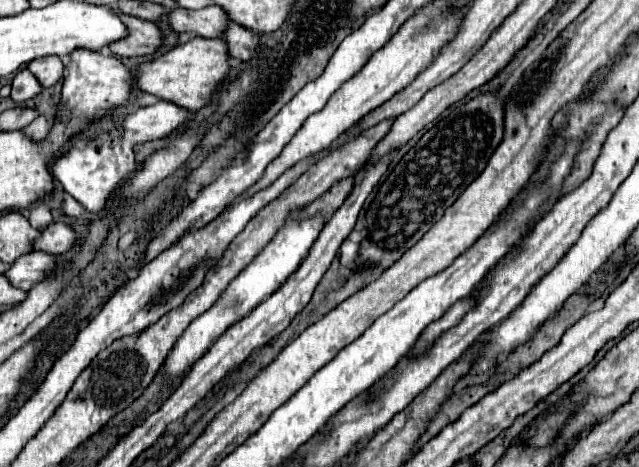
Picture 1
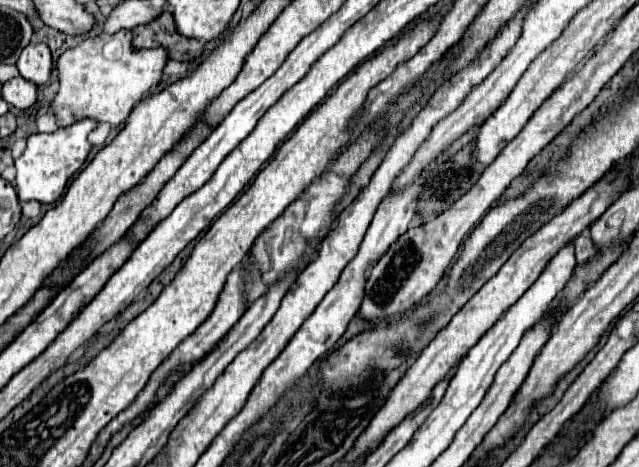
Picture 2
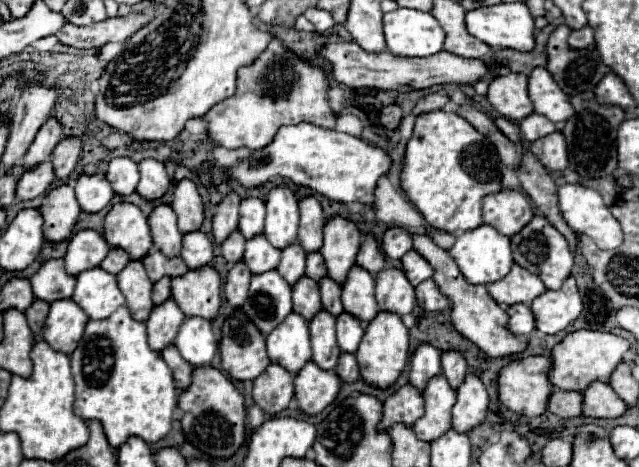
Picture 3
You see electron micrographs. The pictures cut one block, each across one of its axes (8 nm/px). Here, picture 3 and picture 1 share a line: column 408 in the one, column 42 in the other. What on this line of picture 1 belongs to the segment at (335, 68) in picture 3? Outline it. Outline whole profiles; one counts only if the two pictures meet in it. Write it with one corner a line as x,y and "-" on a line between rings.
46,56
42,60
32,60
32,64
28,64
28,70
38,78
44,88
50,88
62,78
64,64
58,56

